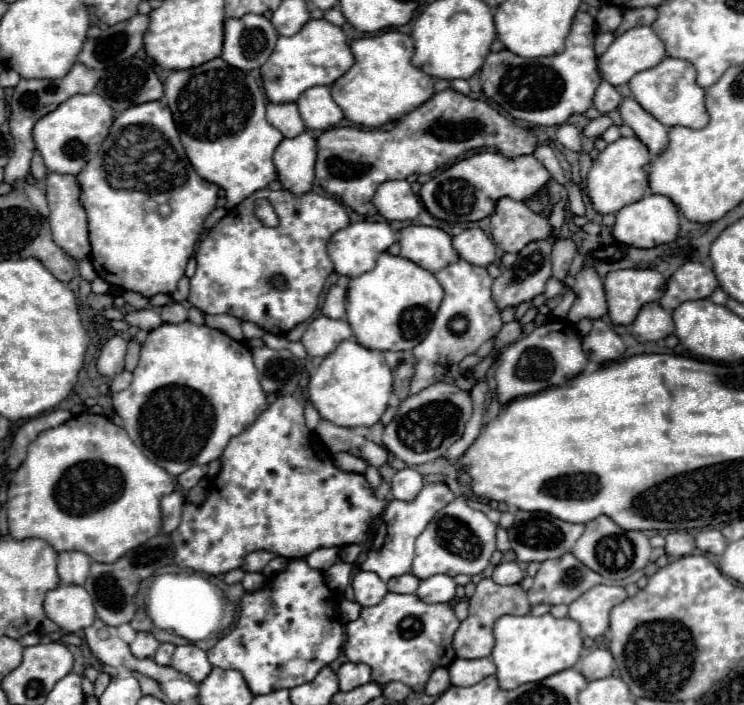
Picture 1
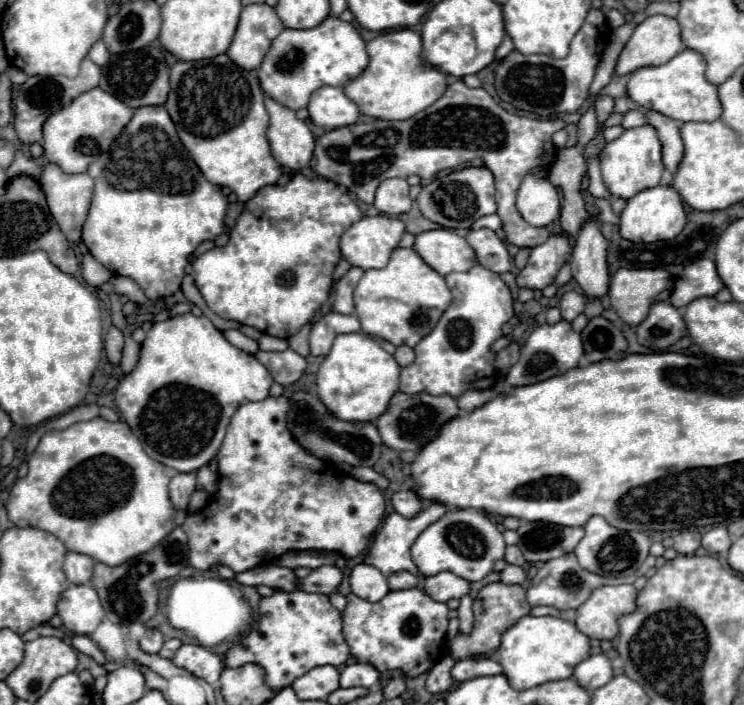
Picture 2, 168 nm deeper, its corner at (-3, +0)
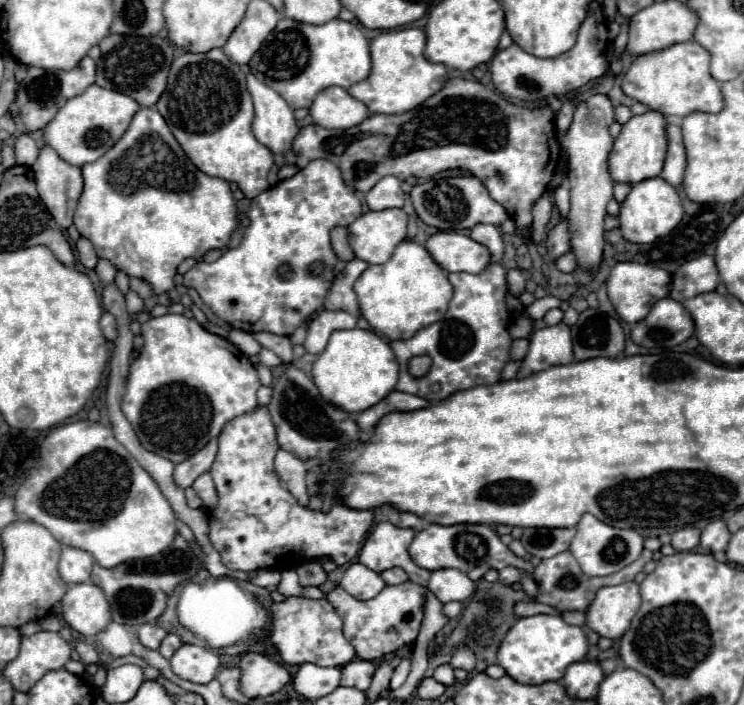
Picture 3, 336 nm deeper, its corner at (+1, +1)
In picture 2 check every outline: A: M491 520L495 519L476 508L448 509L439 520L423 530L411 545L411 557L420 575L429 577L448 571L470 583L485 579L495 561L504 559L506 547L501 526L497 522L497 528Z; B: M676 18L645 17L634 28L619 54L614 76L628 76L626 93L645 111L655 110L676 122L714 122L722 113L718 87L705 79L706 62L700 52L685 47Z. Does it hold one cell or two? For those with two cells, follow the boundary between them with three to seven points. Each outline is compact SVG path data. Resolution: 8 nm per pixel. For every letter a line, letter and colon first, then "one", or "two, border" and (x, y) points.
A: one
B: two, border (685, 49), (682, 49), (660, 65), (639, 67), (629, 75)

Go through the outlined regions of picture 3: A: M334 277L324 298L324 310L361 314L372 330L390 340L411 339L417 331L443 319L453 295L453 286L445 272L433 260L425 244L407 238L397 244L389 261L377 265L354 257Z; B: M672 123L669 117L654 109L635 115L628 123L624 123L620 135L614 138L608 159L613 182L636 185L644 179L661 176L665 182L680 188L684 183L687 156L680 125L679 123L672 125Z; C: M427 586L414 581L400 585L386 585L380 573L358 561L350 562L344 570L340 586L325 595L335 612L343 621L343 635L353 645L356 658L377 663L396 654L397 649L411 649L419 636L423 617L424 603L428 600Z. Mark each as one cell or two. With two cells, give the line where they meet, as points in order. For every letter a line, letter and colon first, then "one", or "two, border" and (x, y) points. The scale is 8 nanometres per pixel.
A: two, border (369, 264), (353, 284), (360, 313)
B: two, border (669, 121), (665, 125), (667, 150), (660, 175)
C: two, border (386, 585), (368, 599), (356, 598), (340, 586)

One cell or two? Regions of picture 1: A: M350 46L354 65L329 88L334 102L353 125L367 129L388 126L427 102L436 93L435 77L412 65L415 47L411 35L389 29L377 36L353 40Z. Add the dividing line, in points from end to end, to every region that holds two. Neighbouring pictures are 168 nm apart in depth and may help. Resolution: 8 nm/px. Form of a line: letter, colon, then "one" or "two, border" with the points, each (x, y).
A: one

